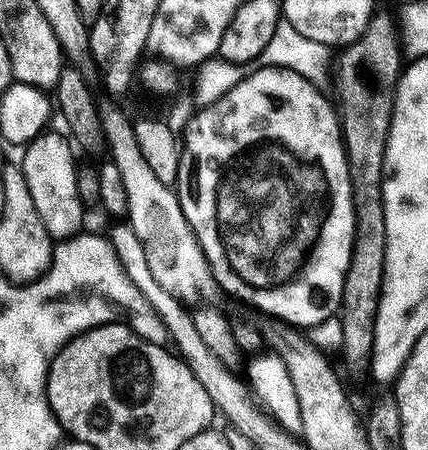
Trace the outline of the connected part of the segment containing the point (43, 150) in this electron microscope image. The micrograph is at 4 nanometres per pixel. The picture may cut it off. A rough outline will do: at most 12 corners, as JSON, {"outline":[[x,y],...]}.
{"outline":[[46,130],[19,166],[50,239],[82,230],[74,144]]}

